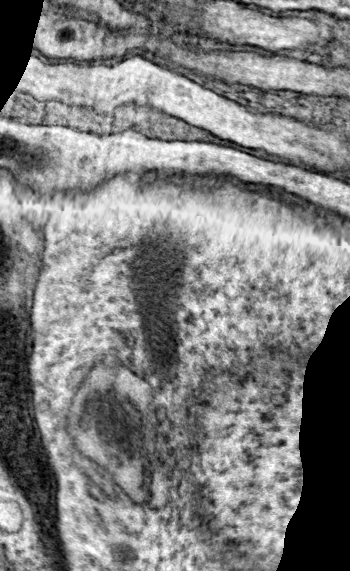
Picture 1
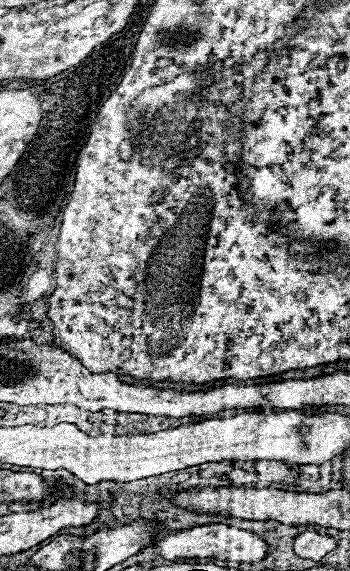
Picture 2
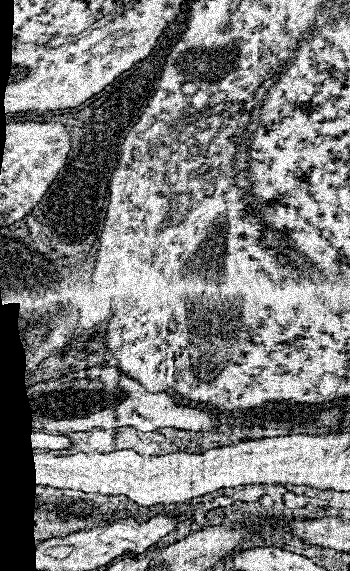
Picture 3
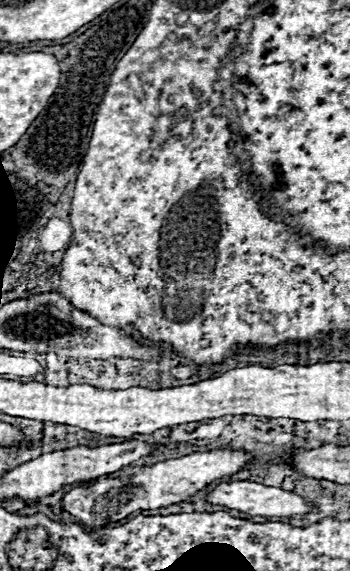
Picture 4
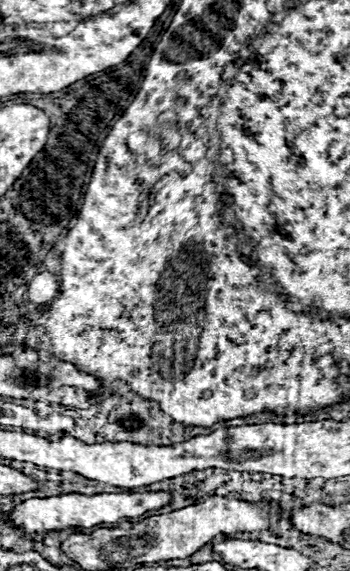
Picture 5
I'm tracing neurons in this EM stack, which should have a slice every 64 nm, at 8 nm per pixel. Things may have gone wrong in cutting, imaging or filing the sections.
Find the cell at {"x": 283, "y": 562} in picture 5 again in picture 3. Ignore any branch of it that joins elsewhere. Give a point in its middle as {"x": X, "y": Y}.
{"x": 287, "y": 569}

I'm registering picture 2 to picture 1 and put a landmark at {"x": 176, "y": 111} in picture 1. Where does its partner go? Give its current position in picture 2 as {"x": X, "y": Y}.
{"x": 141, "y": 441}

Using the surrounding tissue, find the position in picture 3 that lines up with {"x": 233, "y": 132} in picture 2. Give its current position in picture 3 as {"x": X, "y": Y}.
{"x": 253, "y": 153}

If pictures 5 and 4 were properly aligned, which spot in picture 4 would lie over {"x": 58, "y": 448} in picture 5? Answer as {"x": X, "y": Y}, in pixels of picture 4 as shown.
{"x": 66, "y": 401}

